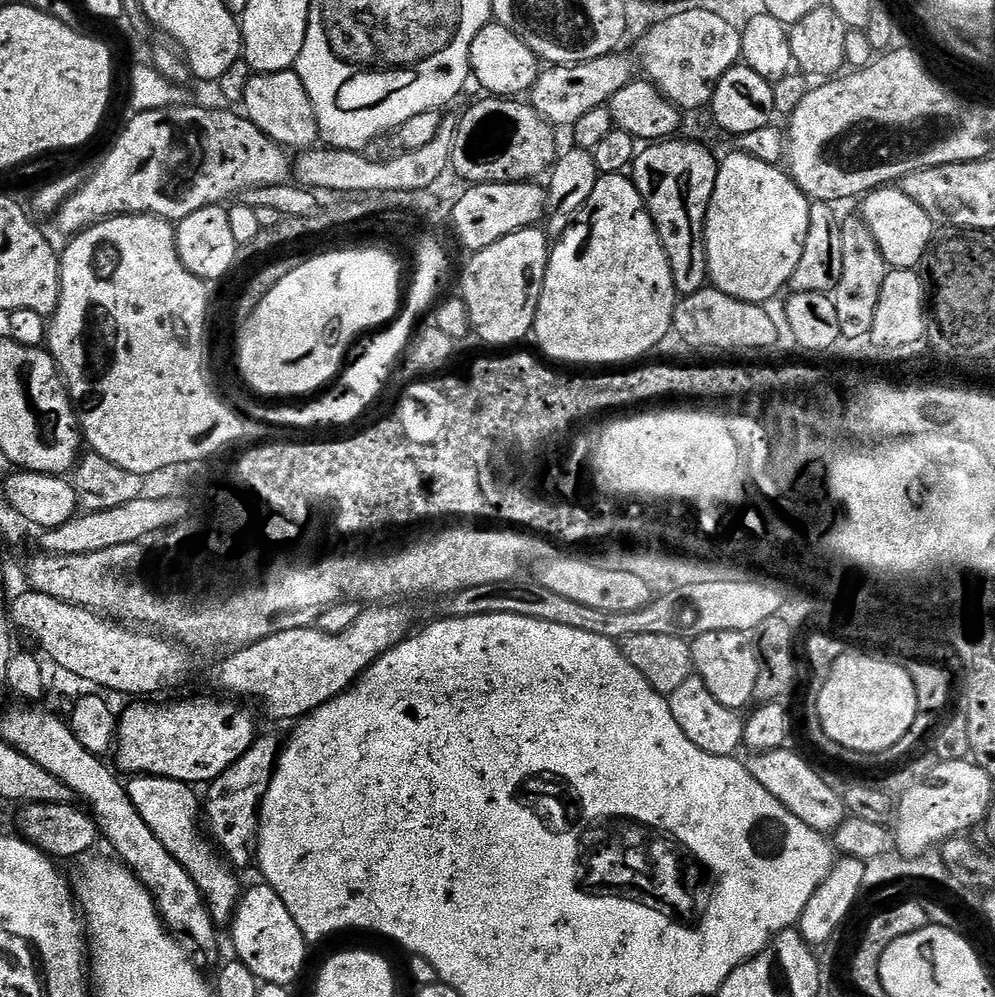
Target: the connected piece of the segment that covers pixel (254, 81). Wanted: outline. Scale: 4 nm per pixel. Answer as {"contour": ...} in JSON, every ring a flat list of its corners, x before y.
{"contour":[[295,70,254,74,250,82,246,82,242,112,250,122,254,122,254,126,258,126,258,130,262,130,262,134,285,150,307,150,321,143,314,106,306,94,302,78]]}

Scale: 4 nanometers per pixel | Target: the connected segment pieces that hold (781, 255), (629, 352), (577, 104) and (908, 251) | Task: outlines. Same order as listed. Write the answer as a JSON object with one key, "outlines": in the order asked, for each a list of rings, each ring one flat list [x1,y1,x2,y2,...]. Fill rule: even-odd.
{"outlines":[[[732,150,725,160,719,161,716,170,716,185,714,194,710,198,710,206,704,223,704,249,708,255,708,278,711,287,717,288,722,294,730,298,738,298,742,302,750,302,761,306,767,305,791,281,794,266,798,266,798,258,802,258,802,250,806,246,806,234,810,230,810,201,805,192,793,182,791,175,783,167,766,162,758,162,758,158,750,158,745,152]],[[624,174,600,176,584,209,551,245,546,278,536,302,534,337,540,343,539,351,549,361,565,360,568,364,624,366,639,361,651,348,658,347,668,332,670,336,677,303,668,255,636,185]],[[620,55,594,58,581,64,545,67,530,93,532,108,553,126,571,126,578,122,578,118,582,118,582,114,590,114,590,110,605,107,608,100,614,98,614,94,618,94,618,90,622,90,622,86,626,86,634,78,633,61]],[[898,186,877,188,863,197,862,204,864,224,874,234,886,262,893,269,915,269,934,237,934,223,926,211]]]}

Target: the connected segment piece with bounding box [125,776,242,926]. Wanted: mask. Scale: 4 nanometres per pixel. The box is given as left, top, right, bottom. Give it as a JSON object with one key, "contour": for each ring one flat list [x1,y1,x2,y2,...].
{"contour":[[132,776,126,783,127,796,134,804,134,808,141,815,142,820,150,826,154,836,162,842,166,850,182,866,190,878,194,879,194,886,204,899,204,905,210,910,210,918,217,926,224,926,236,915,236,908,240,905,242,887,240,888,239,876,235,869,228,863,227,859,219,852,209,840,202,827,202,802,197,792,191,785,178,782,176,779,158,778,157,776]]}

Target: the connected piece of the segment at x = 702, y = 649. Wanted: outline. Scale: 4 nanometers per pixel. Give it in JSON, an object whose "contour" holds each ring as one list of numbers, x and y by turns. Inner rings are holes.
{"contour":[[711,632,695,637,691,646,695,675,706,682,710,694,714,694,714,698,718,698,722,706,737,710,747,709,753,703,754,684,761,668,757,645,742,632]]}

